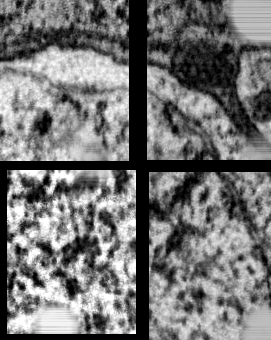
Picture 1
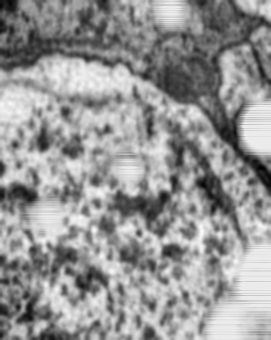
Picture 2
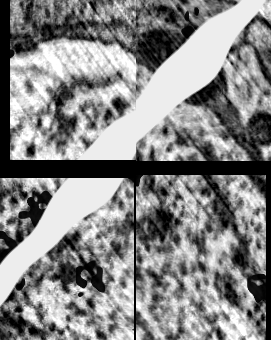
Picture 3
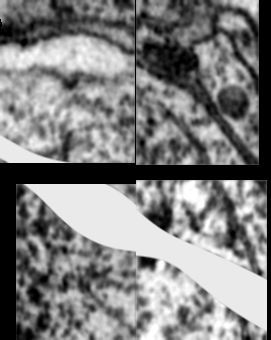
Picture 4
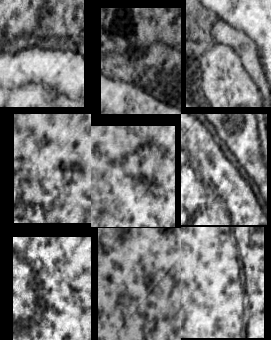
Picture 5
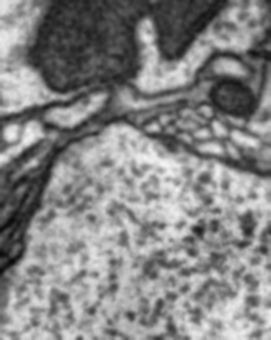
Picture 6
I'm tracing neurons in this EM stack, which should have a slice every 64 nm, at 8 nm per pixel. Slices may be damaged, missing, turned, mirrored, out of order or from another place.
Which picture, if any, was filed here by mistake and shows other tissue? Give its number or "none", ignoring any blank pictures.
6

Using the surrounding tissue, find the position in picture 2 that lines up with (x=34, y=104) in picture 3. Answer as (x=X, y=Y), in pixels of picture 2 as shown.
(x=35, y=124)

